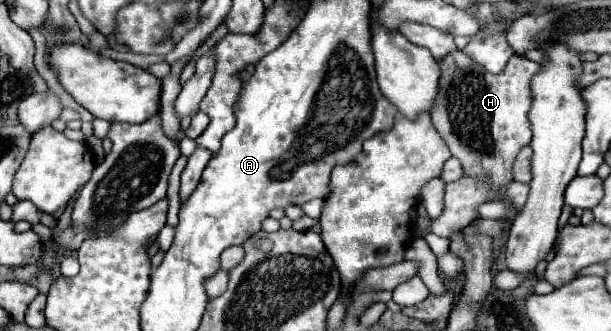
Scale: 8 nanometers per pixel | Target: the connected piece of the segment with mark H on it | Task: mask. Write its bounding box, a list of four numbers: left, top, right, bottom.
[431,50,539,190]

